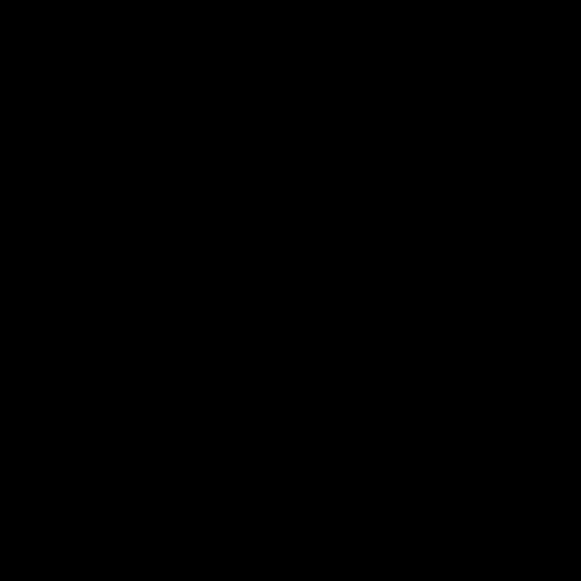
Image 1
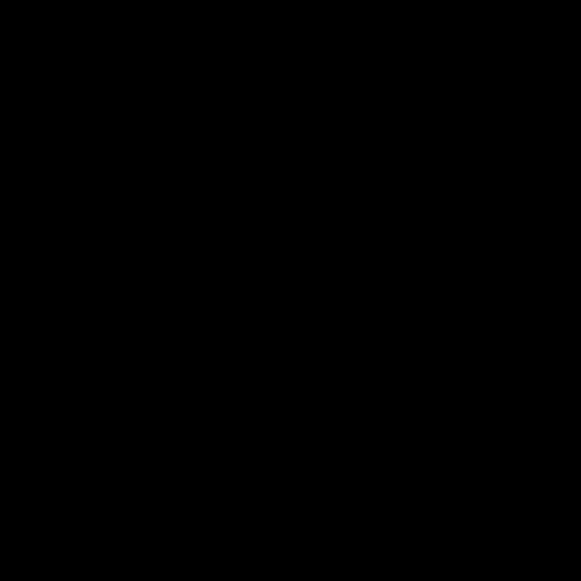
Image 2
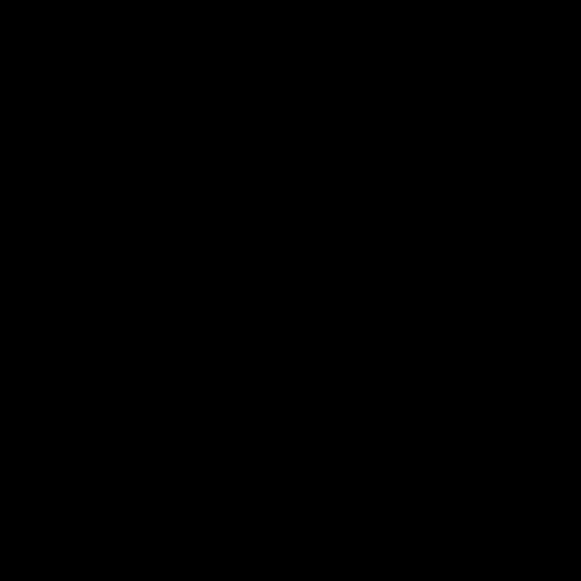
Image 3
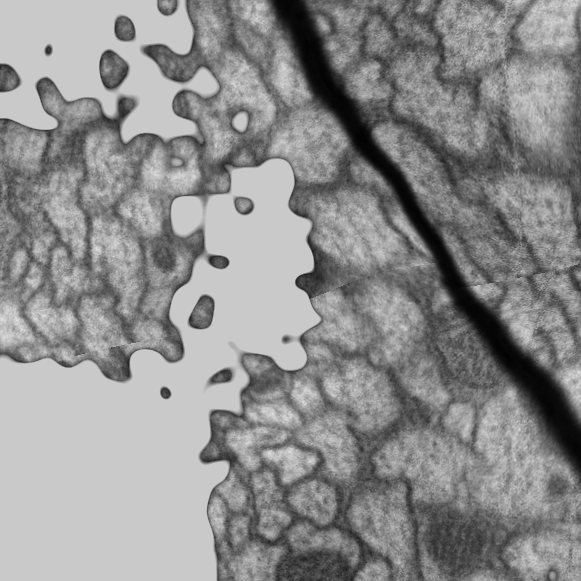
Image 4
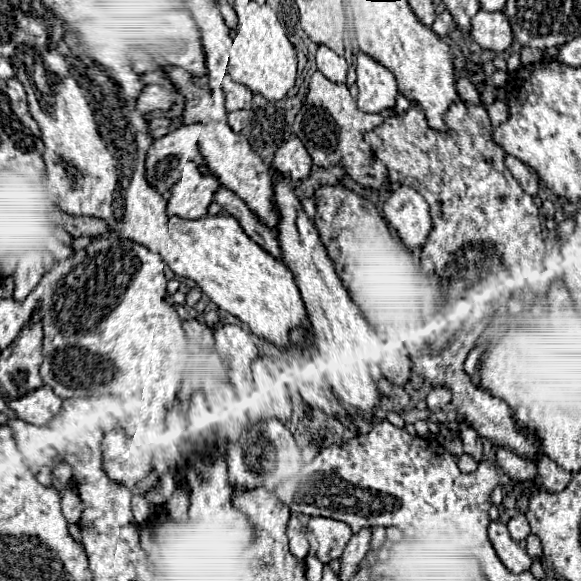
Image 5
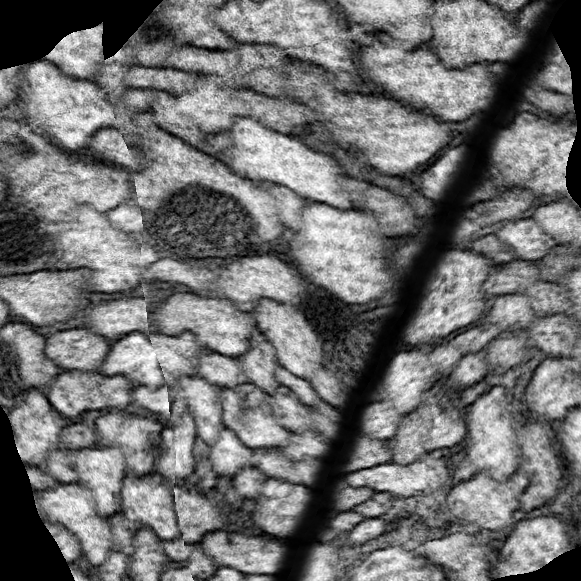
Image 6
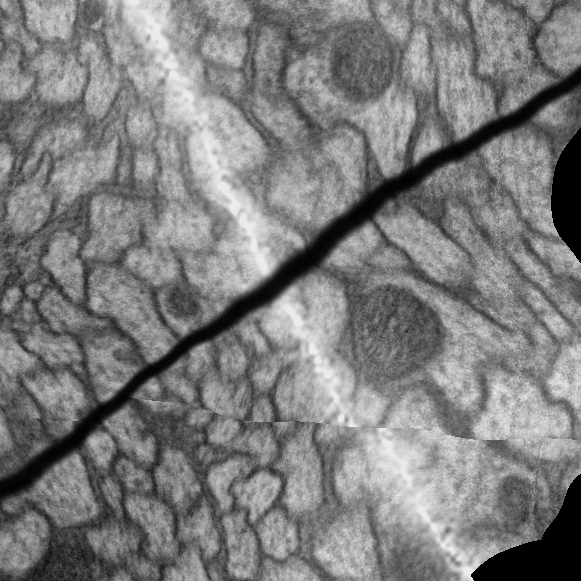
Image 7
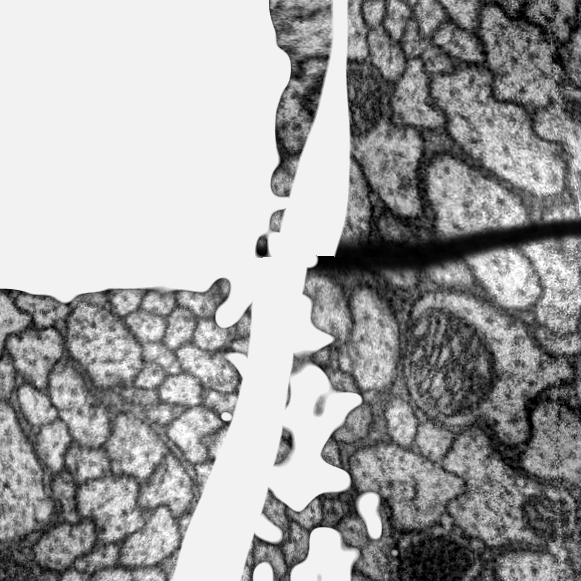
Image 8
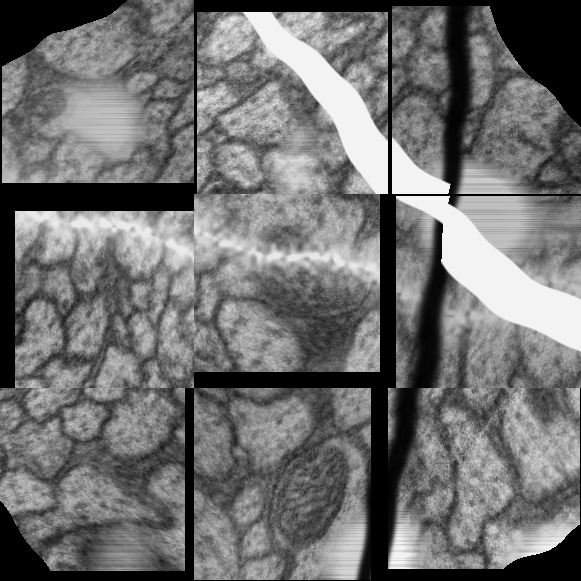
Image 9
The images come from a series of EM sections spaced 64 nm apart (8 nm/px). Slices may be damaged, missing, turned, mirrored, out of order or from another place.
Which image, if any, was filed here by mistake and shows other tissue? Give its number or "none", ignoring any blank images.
5

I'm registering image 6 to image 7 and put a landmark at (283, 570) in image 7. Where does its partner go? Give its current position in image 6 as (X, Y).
(33, 355)

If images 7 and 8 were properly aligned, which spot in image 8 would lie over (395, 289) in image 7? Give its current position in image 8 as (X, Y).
(450, 309)

